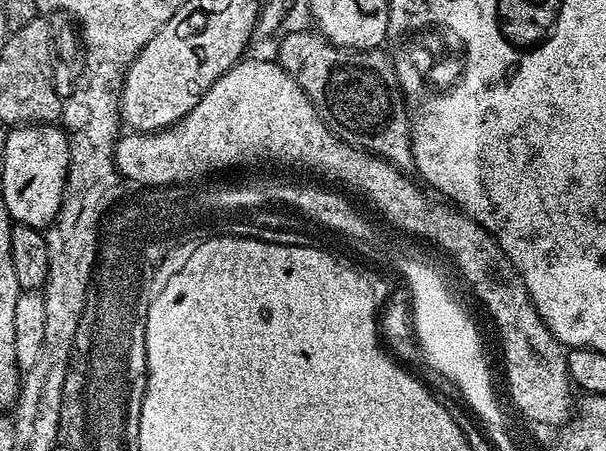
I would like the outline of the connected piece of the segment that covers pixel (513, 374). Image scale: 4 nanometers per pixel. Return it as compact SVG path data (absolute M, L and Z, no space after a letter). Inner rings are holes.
M254 56L248 60L240 60L228 68L211 85L197 108L186 114L176 125L149 135L120 137L115 146L115 156L120 160L120 167L122 164L132 180L143 186L164 188L190 183L199 178L198 174L207 174L210 170L227 170L230 166L255 166L258 162L276 162L279 166L300 166L303 170L316 170L319 174L328 174L329 177L360 190L392 222L392 227L408 235L436 242L459 265L464 280L483 301L484 308L491 313L491 318L499 329L499 342L503 345L501 366L505 371L505 390L507 394L511 393L512 404L531 422L562 427L573 414L573 387L567 371L565 347L541 320L521 276L516 272L515 265L505 256L498 240L458 209L448 208L446 205L435 207L425 195L418 194L391 163L355 149L338 138L323 122L323 117L319 115L309 96L291 78L289 72L282 69L278 61Z

